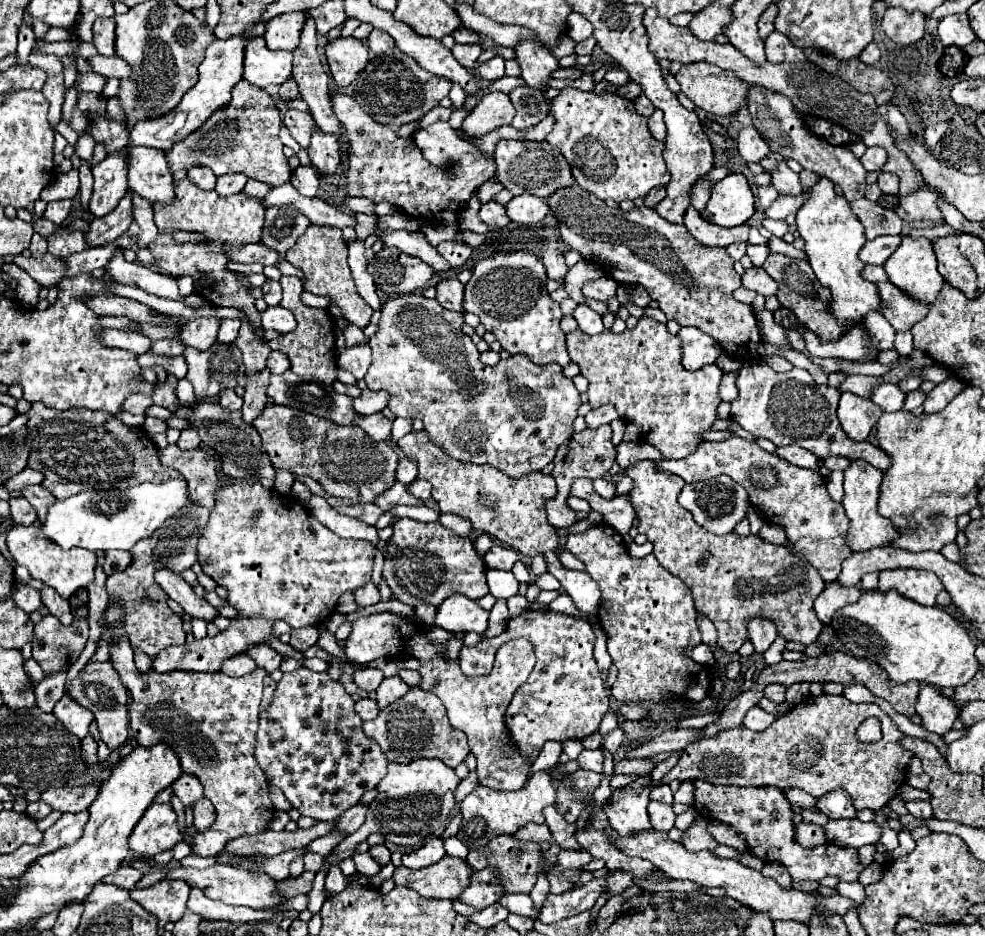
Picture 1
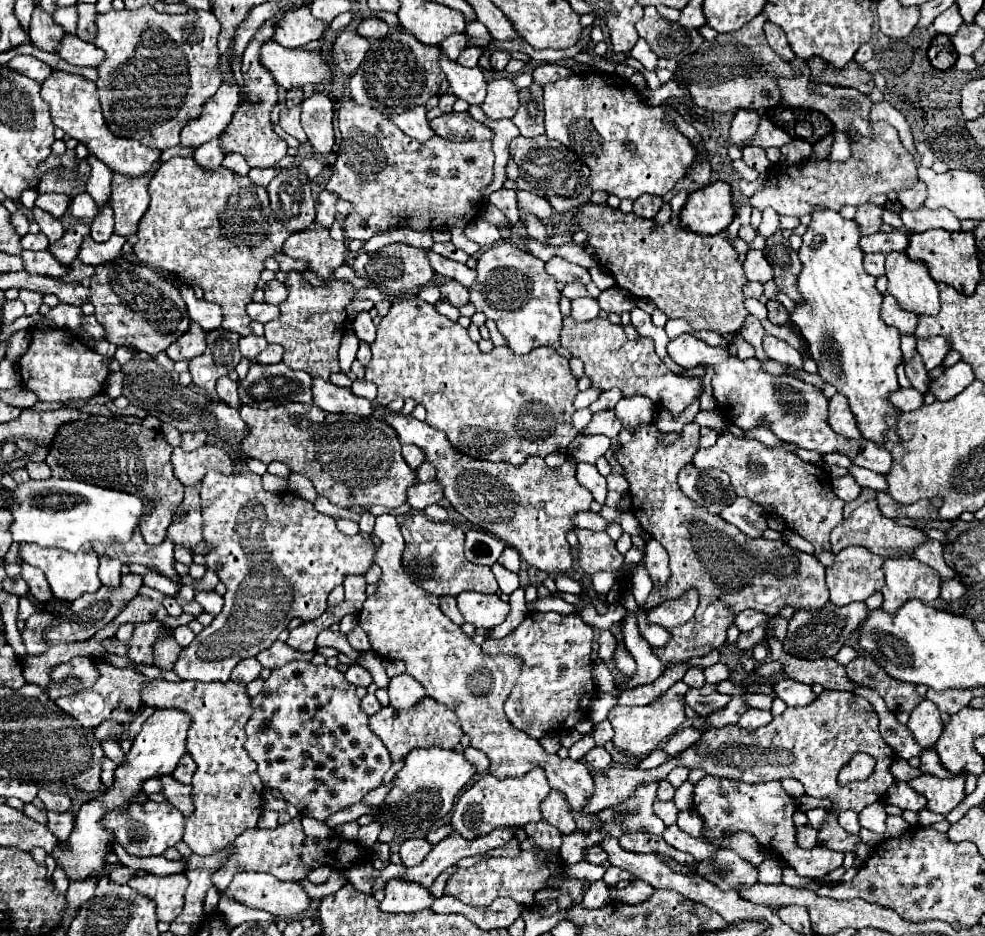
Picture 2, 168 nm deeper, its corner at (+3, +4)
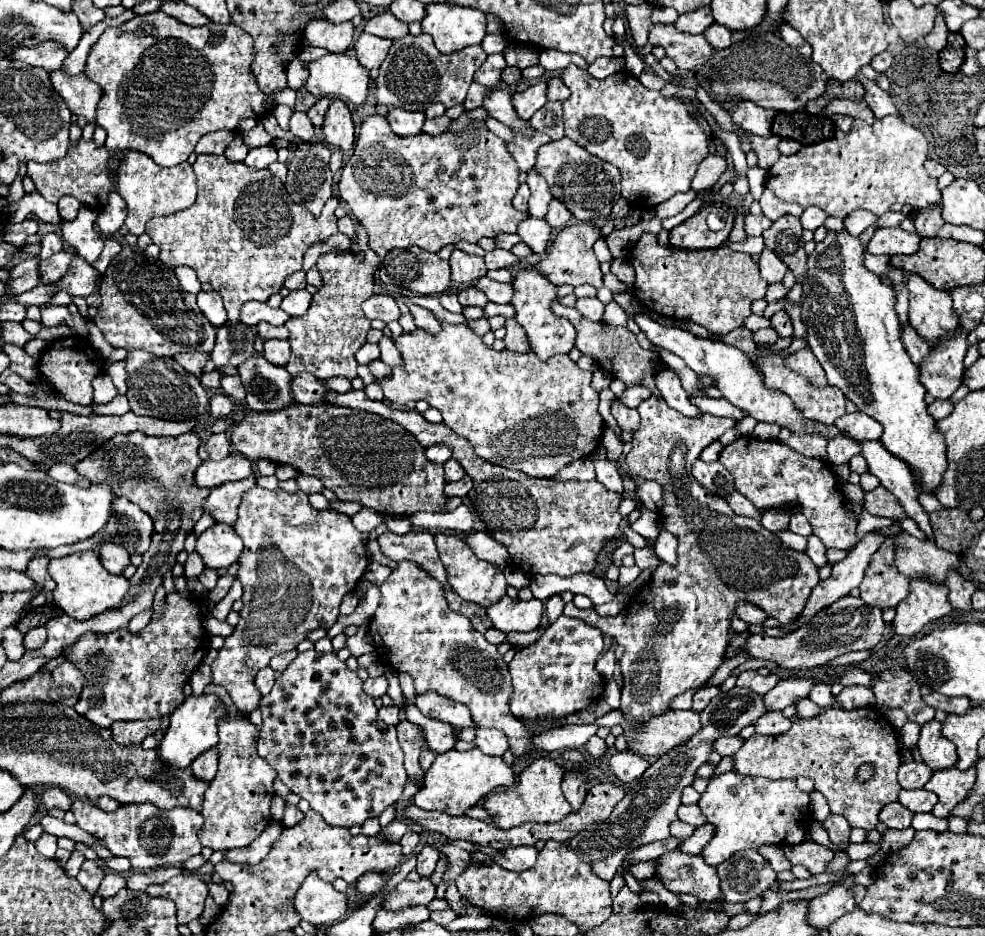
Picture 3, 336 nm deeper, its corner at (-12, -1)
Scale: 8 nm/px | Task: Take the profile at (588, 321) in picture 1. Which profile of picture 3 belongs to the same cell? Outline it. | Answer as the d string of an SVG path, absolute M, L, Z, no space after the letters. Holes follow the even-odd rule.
M578 298L576 306L574 306L584 318L592 320L592 322L600 322L602 314L604 314L604 306L600 304L598 298Z

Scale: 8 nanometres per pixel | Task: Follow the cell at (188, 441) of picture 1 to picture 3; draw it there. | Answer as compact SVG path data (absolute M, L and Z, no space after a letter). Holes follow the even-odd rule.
M212 434L208 438L208 442L204 444L206 452L210 454L212 460L222 460L230 454L230 442L228 442L228 436L226 434Z

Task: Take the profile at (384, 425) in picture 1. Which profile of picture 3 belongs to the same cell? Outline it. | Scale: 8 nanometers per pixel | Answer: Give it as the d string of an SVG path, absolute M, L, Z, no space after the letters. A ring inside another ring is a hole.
M298 374L292 378L292 398L300 404L322 404L328 388L312 374Z

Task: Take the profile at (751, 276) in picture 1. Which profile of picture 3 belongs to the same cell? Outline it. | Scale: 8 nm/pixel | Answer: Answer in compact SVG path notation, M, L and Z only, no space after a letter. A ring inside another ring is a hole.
M762 250L760 254L760 260L758 260L758 266L760 266L760 276L766 280L766 282L780 282L788 270L788 266L772 252L772 250Z

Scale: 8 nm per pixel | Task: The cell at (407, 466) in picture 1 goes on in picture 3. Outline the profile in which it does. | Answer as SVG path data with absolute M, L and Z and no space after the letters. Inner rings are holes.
M436 444L436 446L428 446L428 448L426 448L426 458L428 458L430 462L444 464L446 460L450 460L450 456L452 456L452 450L450 450L448 446Z

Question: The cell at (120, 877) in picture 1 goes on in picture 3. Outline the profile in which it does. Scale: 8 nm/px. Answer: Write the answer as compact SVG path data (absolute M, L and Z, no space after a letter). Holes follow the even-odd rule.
M134 872L128 876L128 888L136 892L146 892L146 888L154 882L152 872Z

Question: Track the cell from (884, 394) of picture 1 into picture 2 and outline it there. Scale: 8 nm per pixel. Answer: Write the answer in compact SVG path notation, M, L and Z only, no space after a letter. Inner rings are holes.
M899 387L897 391L889 393L889 403L893 407L897 407L899 411L913 411L923 405L923 395L913 387L909 387L909 389Z

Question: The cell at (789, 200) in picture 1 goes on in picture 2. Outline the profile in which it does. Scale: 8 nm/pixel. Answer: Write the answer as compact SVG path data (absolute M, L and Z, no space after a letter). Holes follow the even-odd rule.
M871 123L873 125L873 137L861 137L853 131L849 131L847 135L851 137L851 157L843 163L831 163L831 161L807 161L807 163L799 163L799 165L775 165L767 177L767 187L759 193L755 193L751 197L751 205L759 211L773 207L779 215L789 215L789 217L801 217L811 213L815 207L825 207L825 209L841 209L843 205L861 205L867 203L871 195L875 193L887 193L887 191L899 191L909 187L913 181L917 181L917 169L915 169L915 161L913 155L909 155L909 151L901 145L897 131L887 125L887 123Z

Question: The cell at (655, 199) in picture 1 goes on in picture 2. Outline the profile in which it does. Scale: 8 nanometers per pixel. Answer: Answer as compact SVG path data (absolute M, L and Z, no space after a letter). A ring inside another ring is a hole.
M645 193L645 195L641 195L641 197L637 197L635 199L635 205L633 205L633 211L637 213L637 215L641 215L641 217L655 217L657 215L657 211L659 211L659 207L661 207L661 197L657 197L657 195L649 195L649 193Z

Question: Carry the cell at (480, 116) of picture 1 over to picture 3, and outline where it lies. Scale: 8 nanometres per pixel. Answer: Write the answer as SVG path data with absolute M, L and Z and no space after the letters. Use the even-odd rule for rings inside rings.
M546 78L532 84L528 90L512 96L514 108L522 120L530 120L530 116L546 104Z

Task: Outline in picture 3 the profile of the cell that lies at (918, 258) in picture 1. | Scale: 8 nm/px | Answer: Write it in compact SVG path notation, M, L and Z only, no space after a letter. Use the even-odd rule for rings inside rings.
M922 276L908 278L910 290L910 324L928 344L936 344L948 332L956 330L958 320L952 314L952 298L944 290L936 290Z

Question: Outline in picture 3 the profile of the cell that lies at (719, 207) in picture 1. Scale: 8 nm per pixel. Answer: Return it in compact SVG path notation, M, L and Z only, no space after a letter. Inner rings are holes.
M708 206L698 210L692 218L682 222L680 226L672 228L668 246L682 250L708 250L722 246L728 240L732 224L724 226L720 232L708 232L706 216L708 216Z

